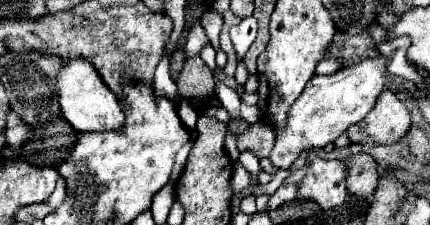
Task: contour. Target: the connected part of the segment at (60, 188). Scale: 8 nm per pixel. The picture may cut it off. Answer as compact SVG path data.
M59 178L59 180L57 180L57 188L55 188L53 194L45 200L45 204L49 204L51 208L57 208L63 200L65 200L65 180Z

